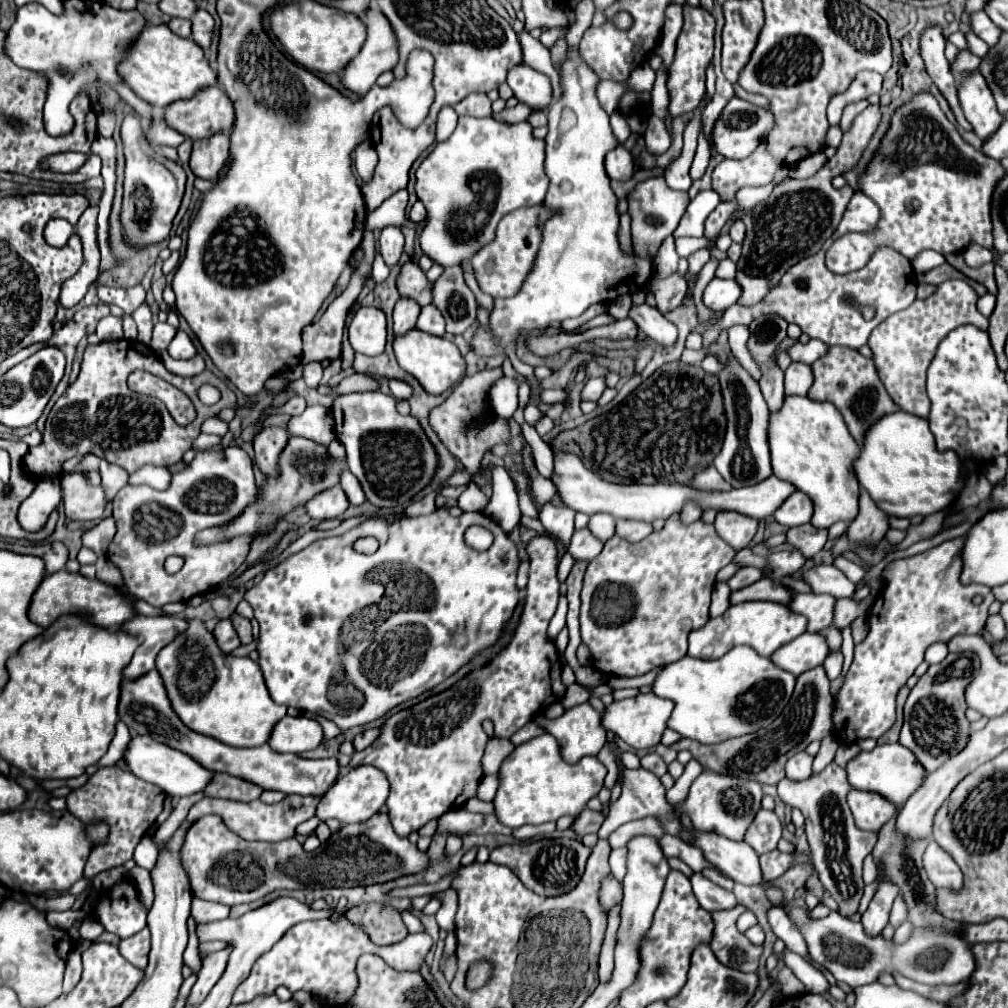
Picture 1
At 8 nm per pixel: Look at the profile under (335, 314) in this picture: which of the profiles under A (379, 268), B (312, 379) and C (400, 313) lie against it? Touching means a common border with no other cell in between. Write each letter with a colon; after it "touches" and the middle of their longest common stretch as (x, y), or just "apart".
A: touches (372, 262)
B: touches (314, 360)
C: apart

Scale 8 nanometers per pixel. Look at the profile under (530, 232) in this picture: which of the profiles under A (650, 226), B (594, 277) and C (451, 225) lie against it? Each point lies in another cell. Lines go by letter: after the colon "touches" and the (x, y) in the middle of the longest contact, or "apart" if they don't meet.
A: apart
B: touches (536, 253)
C: touches (499, 222)

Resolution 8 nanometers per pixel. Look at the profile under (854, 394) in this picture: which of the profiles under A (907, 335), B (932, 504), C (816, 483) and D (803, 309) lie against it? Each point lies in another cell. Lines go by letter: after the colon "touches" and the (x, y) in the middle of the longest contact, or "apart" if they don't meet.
A: touches (885, 385)
B: touches (875, 423)
C: touches (841, 417)
D: touches (844, 345)

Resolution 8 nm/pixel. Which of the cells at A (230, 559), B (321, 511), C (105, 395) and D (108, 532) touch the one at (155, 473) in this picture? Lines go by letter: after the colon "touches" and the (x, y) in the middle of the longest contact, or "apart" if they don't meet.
A: touches (151, 485)
B: apart
C: touches (149, 464)
D: apart

